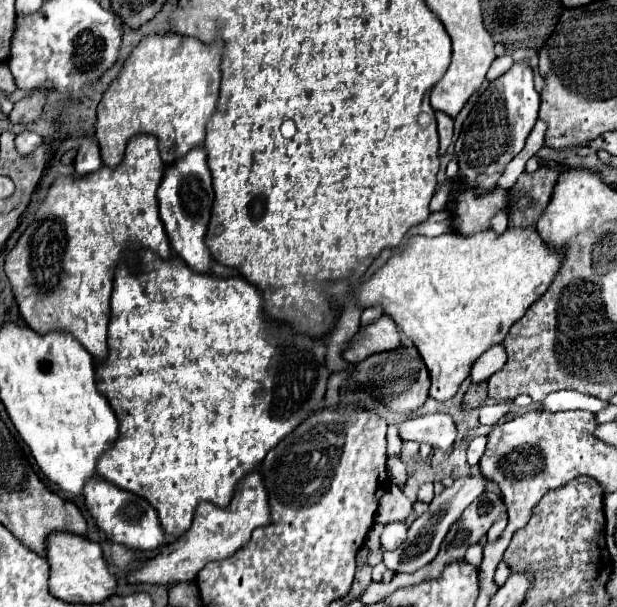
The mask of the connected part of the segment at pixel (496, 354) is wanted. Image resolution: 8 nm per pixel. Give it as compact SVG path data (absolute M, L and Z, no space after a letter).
M501 345L491 347L489 351L485 351L471 367L471 381L473 383L483 383L487 381L493 373L497 373L503 365L505 365L505 349Z

